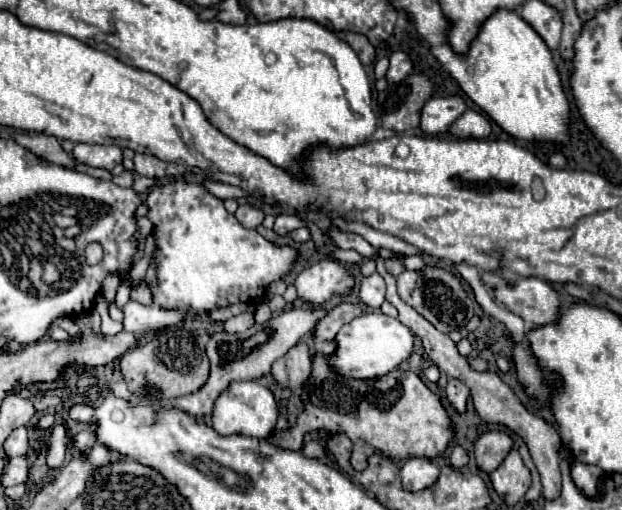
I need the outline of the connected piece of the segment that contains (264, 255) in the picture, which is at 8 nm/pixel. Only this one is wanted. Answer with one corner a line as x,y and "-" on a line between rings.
185,180
169,182
163,186
155,186
147,196
149,220
153,222
153,236
157,242
153,260
159,264
159,288
153,288
155,306
159,308
193,308
211,312
221,306
237,304
239,300
249,304
259,304
265,300
265,290
271,282
281,280
289,274
297,260
297,250
289,244
277,246
263,238
257,230
243,228
233,214
229,214
223,206
223,200
209,194
201,184
189,184

